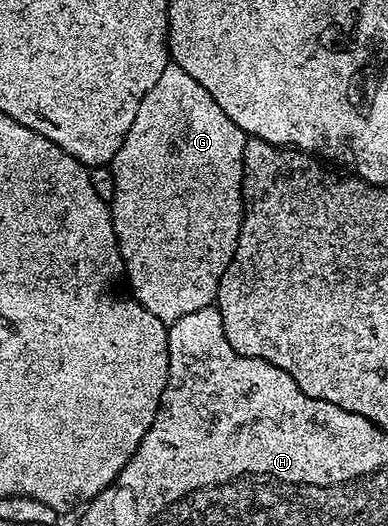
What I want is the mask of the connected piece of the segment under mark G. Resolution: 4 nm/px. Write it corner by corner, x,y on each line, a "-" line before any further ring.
169,64
165,72
161,72
161,80
157,80
157,84
153,84
153,88
145,92
141,108
137,108
137,116
133,116
133,128
129,128
117,156
109,163
115,185
109,205
123,261
126,285
131,297
145,308
149,308
149,312
153,312
153,316
157,316
163,322
170,324
181,320
181,316
189,316
189,312
197,312
197,308
212,305
219,297
221,276
225,276
225,268
229,268
233,260
239,229
243,223
243,157
247,140
248,135
244,134
241,128
237,128
237,124
233,124
233,120
225,116
225,112
221,112
217,100
213,100
213,96
209,96
209,92
205,92
205,88
201,88
201,84
197,84
197,80
193,80
193,76
185,72
185,68

